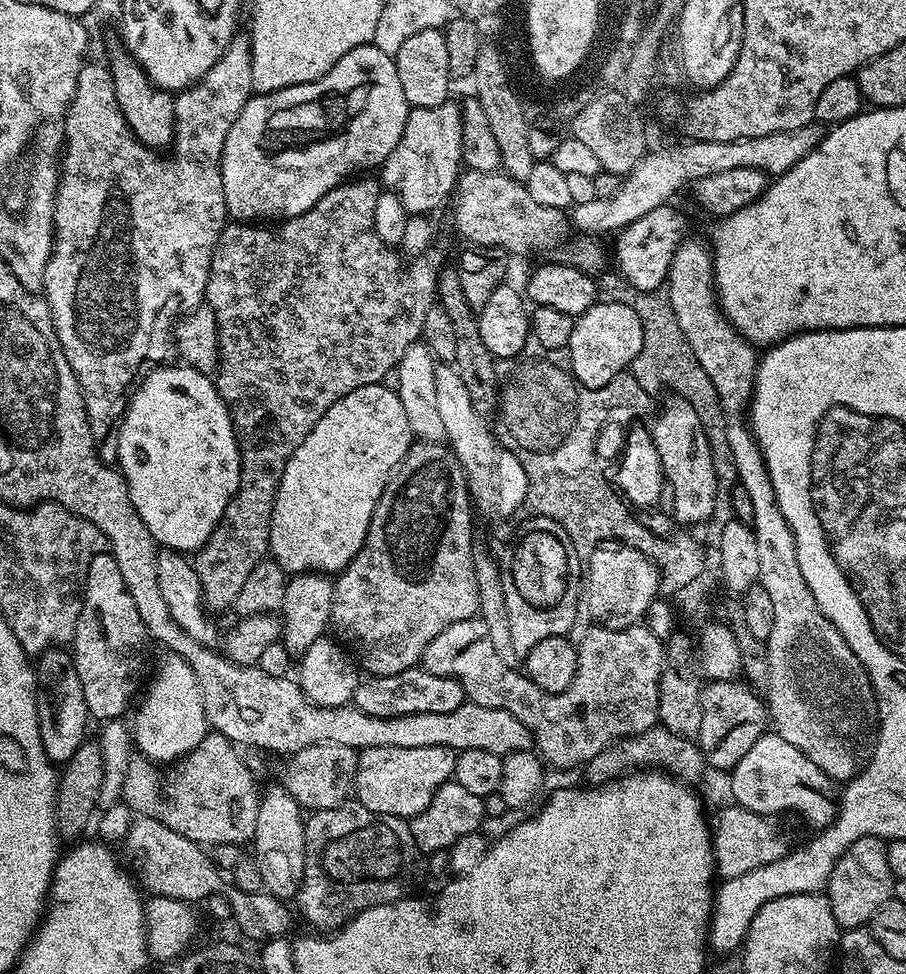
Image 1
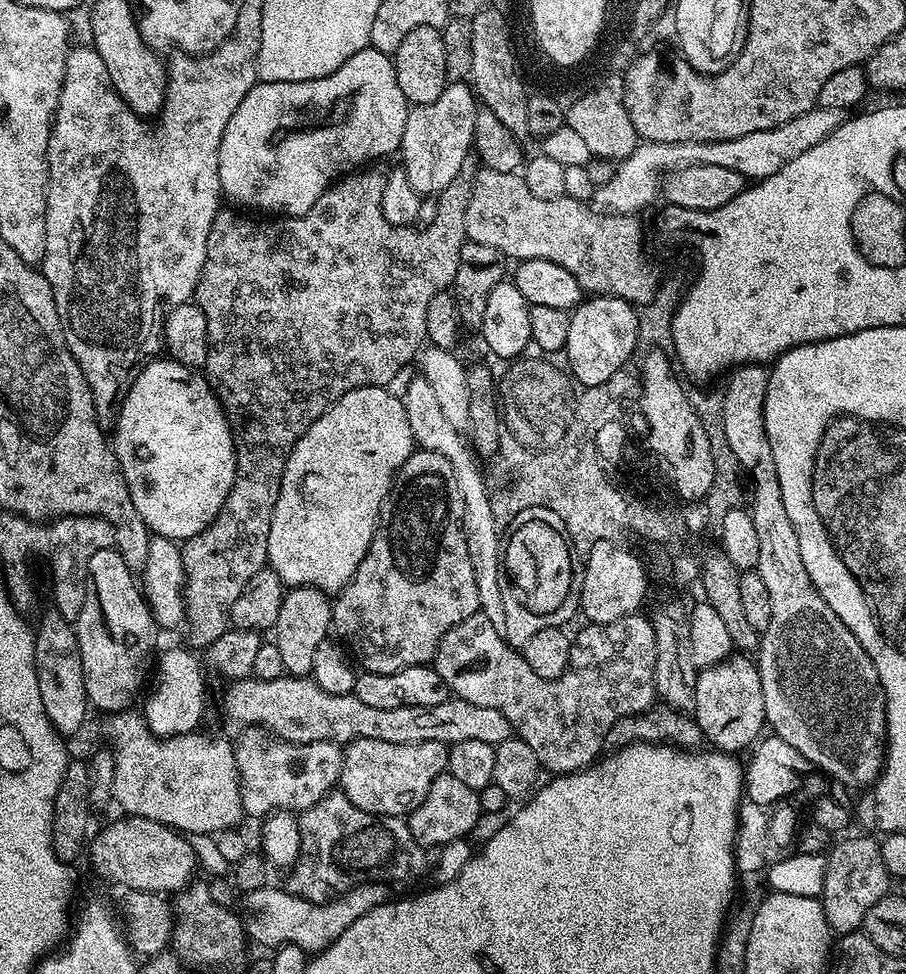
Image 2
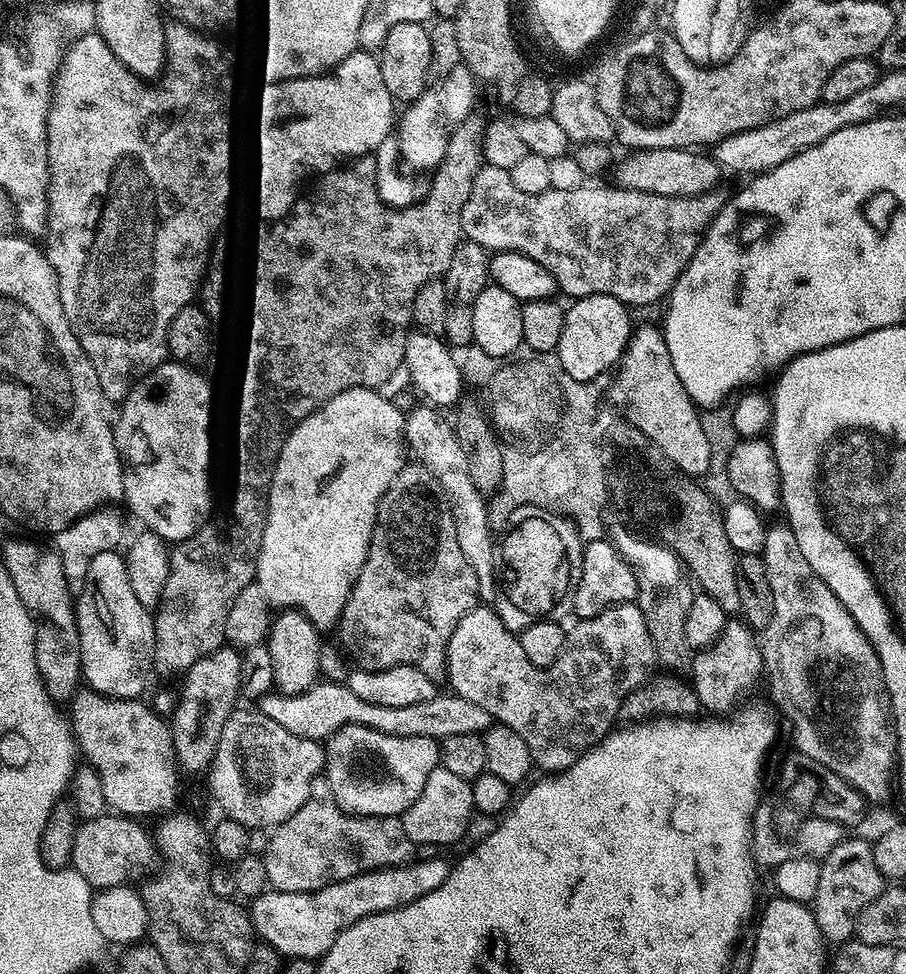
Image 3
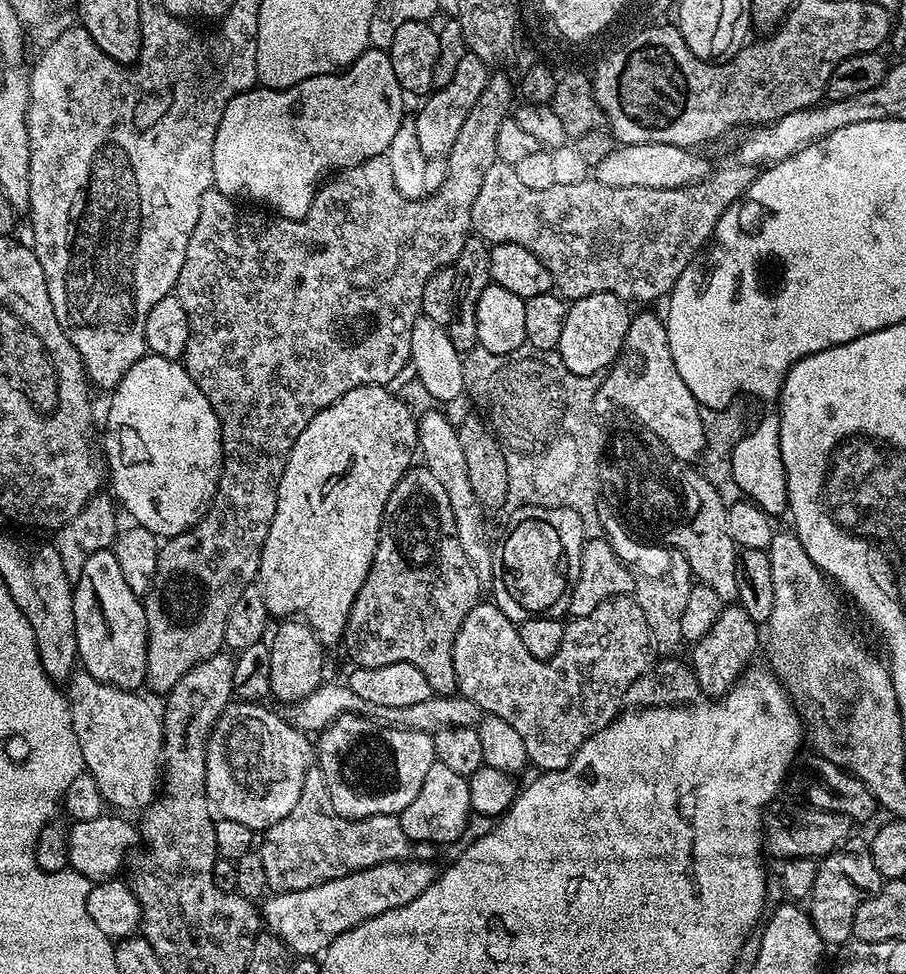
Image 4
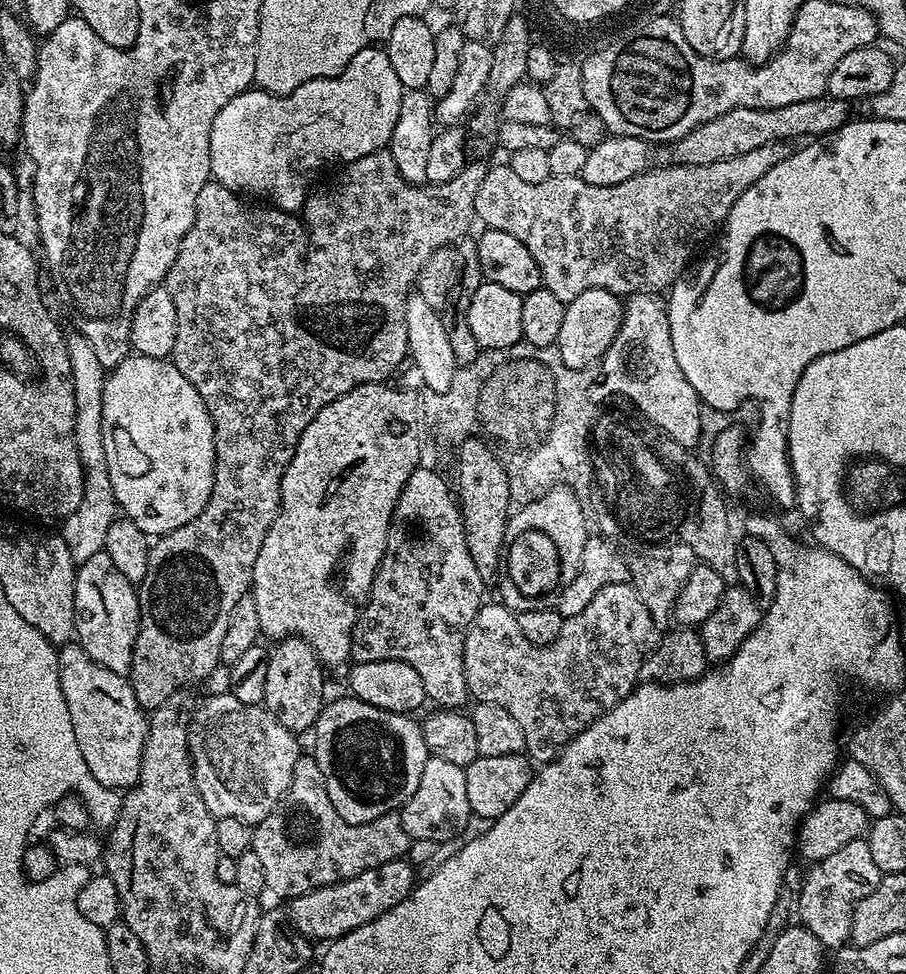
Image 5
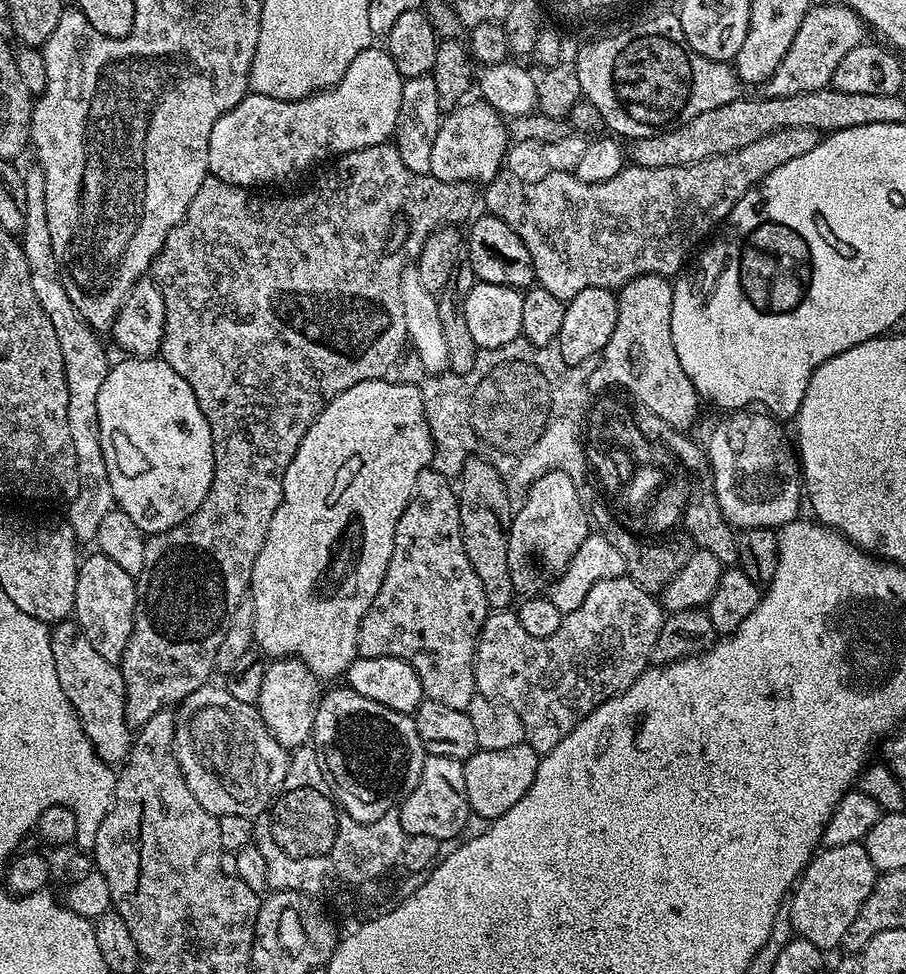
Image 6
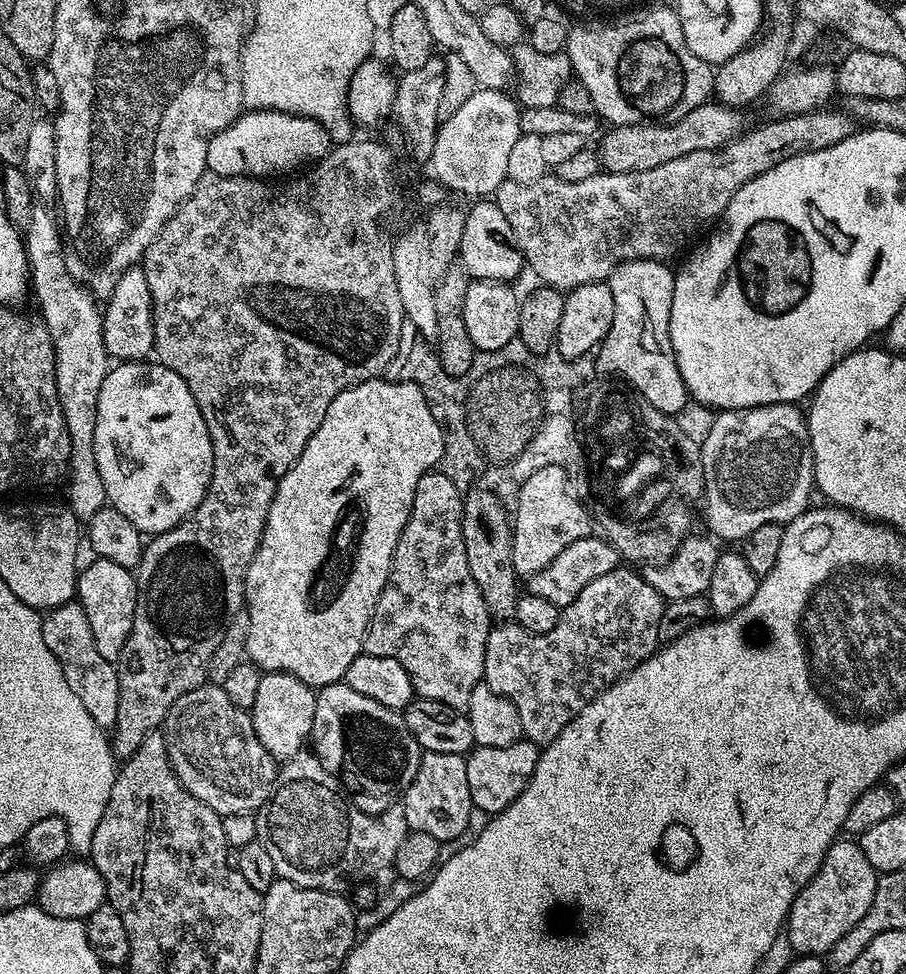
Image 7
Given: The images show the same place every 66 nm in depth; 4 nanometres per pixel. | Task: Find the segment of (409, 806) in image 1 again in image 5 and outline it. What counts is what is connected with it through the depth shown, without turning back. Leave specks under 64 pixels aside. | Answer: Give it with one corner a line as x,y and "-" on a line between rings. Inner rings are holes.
343,694
337,700
329,699
320,717
316,719
316,749
314,755
318,762
318,770
322,770
322,778
326,786
326,794
330,794
330,802
342,818
351,824
368,824
374,818
384,816
387,812
395,812
418,790
418,782
422,778
422,766
428,761
428,747
422,738
420,724
411,715
403,712
387,712
378,706
370,706
370,702
362,702
356,696

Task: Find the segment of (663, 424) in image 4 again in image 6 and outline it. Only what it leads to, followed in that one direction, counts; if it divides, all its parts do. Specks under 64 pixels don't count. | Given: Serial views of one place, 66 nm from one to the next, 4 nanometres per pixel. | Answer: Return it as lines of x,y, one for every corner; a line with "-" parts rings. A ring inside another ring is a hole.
646,274
634,278
619,289
616,305
618,318
614,322
614,334
606,342
598,363
593,367
588,384
595,389
607,381
615,381
638,403
653,411
674,430
688,430
700,412
702,397
694,382
682,370
672,341
672,286
666,276

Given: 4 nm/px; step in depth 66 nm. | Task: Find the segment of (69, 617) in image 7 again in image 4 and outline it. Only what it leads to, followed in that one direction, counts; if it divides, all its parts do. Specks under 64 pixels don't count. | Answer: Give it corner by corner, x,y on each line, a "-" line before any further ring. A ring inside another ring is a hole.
76,670
73,671
70,679
66,684
66,695
68,698
68,709
72,715
72,725
74,726
74,734
76,735
75,740
78,742
80,747
80,759
82,761
83,767
91,774
94,778
94,782
98,782
98,790
102,794
105,805
114,807
116,810
124,810
120,808
137,808
137,810
143,810
156,799
158,795
158,785
162,780
162,761
164,759
164,721
162,719
161,713
156,712
147,704
146,701
140,697
135,691
129,690
127,688
116,688
113,684
104,684
101,680
96,680
86,671

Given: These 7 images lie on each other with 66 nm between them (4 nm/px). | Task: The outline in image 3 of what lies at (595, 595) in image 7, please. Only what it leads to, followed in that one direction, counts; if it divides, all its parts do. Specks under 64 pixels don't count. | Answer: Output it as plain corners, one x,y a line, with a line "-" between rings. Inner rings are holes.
633,602
631,604
616,604
612,608
607,608
602,614
598,614
589,620
580,620
576,622
573,628
566,636
566,643
562,654
558,658
558,662
554,662
554,666
549,668
535,668
533,664
526,658
526,653
522,651
520,638
517,633
509,630
502,622
502,618
497,614
495,607
477,606
471,608
464,617
458,622
458,626
454,630
454,634
450,634
450,642
447,644
447,670
446,684
449,684
451,691
455,695
466,698
470,702
474,702
478,706
482,706
482,710
486,710
486,714
490,714
493,721
498,724
504,724
510,730
514,730
514,734
522,737
522,742
526,742
526,746
530,746
530,754
532,755
533,765
537,769
541,768
541,773
555,774
565,772
570,766
574,766
574,762
578,762
578,758
582,758
582,754
586,754
592,747
599,744
609,732
613,731
614,725
617,723
620,715
620,707
627,696
635,692
637,689
647,684
653,675
652,667
657,667
656,647
650,638
650,630
646,630
646,618
639,604

